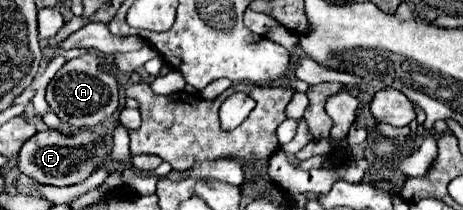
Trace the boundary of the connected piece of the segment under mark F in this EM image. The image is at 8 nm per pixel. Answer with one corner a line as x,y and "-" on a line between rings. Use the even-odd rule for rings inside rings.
45,130
31,136
17,156
19,170
39,184
51,186
73,186
87,180
105,160
107,146
103,134
95,130
81,130
77,134
61,134
59,130

